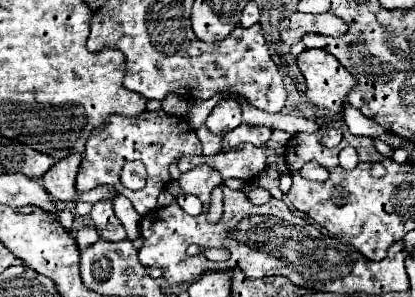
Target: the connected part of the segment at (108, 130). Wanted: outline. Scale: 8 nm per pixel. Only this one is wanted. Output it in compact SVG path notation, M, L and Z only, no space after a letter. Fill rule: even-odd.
M164 111L142 113L136 117L110 115L106 119L106 125L102 125L98 131L94 129L90 133L90 139L86 141L84 159L80 163L80 171L76 177L76 191L86 193L98 185L112 185L112 187L116 187L116 191L120 195L124 195L132 201L134 209L140 215L148 215L150 211L156 209L156 199L170 181L168 165L178 157L178 145L188 145L188 153L202 155L200 141L184 118L172 117ZM132 159L142 161L148 171L146 187L142 191L130 191L120 183L120 171L122 171L124 163L132 161Z

